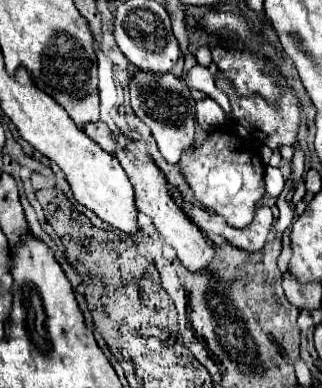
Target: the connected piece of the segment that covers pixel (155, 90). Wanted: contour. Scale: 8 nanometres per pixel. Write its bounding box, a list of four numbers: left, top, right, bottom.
[128,70,194,164]

